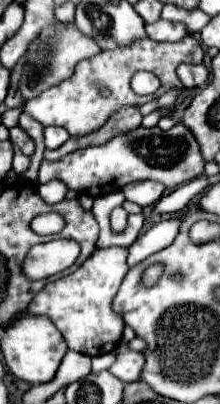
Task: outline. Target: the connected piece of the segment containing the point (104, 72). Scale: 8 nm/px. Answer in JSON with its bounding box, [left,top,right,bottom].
[24,37,204,137]

